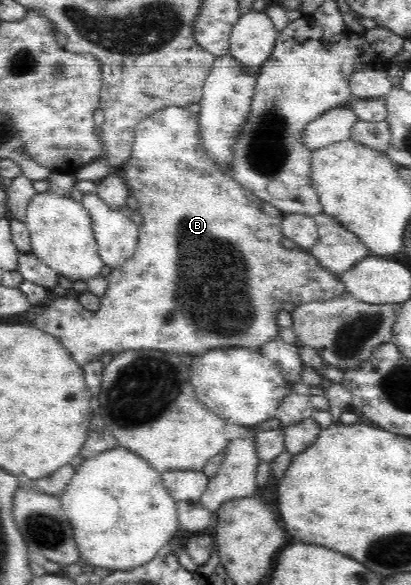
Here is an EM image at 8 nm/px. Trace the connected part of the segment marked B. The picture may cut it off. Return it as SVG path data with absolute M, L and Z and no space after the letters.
M229 55L218 57L212 66L208 78L206 78L202 98L199 102L200 111L197 114L188 111L187 107L167 106L150 114L148 118L141 121L136 126L132 152L128 162L123 165L124 176L126 176L129 192L139 202L139 209L136 211L143 217L143 223L139 226L138 244L134 254L126 262L118 265L106 279L108 287L103 297L101 297L100 308L92 312L86 310L75 296L63 296L57 299L50 299L46 304L45 311L34 321L34 328L38 328L57 338L73 356L73 359L82 367L88 390L98 394L100 384L102 384L103 372L105 366L99 359L102 354L110 352L116 356L118 352L124 350L168 350L174 354L197 354L208 349L228 348L228 346L259 348L265 342L279 338L279 328L277 313L282 309L283 302L292 302L295 305L301 305L316 300L330 300L340 298L345 292L344 283L341 281L340 274L328 271L318 264L310 250L295 248L286 249L282 246L280 239L283 237L281 231L282 218L284 213L275 206L260 200L249 190L246 190L229 173L230 162L232 162L232 144L238 140L243 127L247 124L248 114L250 114L250 102L255 93L256 77L243 70L240 62Z

